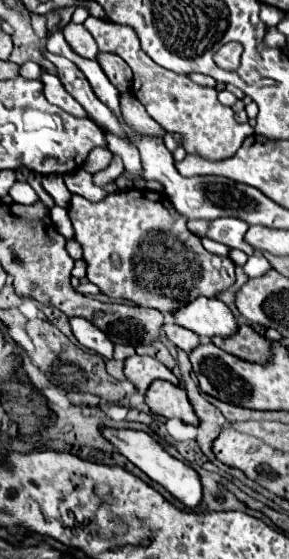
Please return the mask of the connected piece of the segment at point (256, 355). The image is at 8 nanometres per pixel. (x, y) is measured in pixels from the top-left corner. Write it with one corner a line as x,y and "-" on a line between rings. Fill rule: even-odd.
240,322
240,332
232,338
212,338
212,342
218,348
224,348
226,352
232,352
238,358
244,358
248,362
260,362
260,364
268,364
268,360
272,360
272,340
260,336
258,332
254,332
250,326

